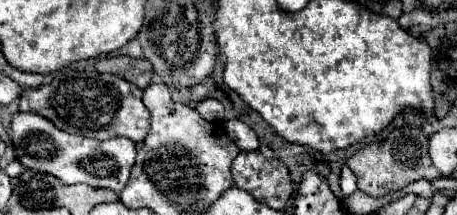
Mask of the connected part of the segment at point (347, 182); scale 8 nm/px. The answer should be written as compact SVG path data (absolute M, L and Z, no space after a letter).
M344 165L344 167L342 167L342 173L340 173L340 187L342 187L344 197L346 197L346 195L352 195L354 191L358 191L356 177L354 177L354 173L350 171L350 167L348 167L348 165Z

